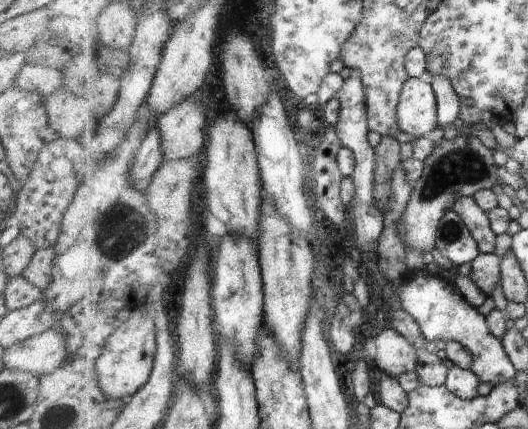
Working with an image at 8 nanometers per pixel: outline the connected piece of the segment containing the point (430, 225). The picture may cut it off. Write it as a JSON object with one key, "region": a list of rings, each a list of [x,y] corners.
{"region":[[[459,133],[455,139],[449,139],[445,136],[440,143],[435,145],[431,155],[425,159],[425,173],[416,183],[413,197],[410,199],[409,207],[407,207],[407,213],[405,218],[402,219],[402,221],[406,221],[406,243],[412,249],[421,253],[433,251],[440,233],[441,221],[444,220],[445,214],[457,205],[457,201],[463,199],[463,197],[474,197],[481,190],[491,190],[500,183],[499,166],[497,166],[493,152],[479,137],[471,134],[463,135],[463,133]]]}

